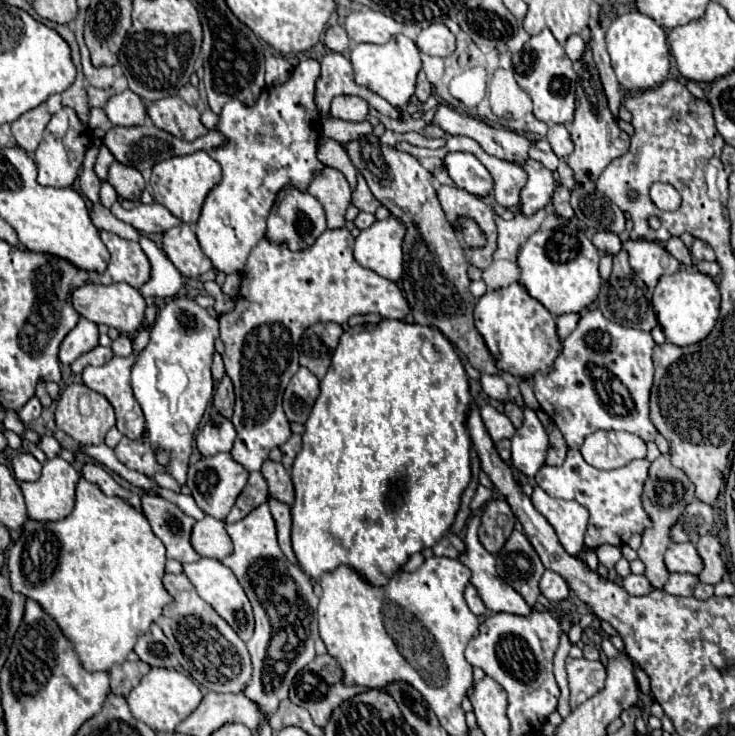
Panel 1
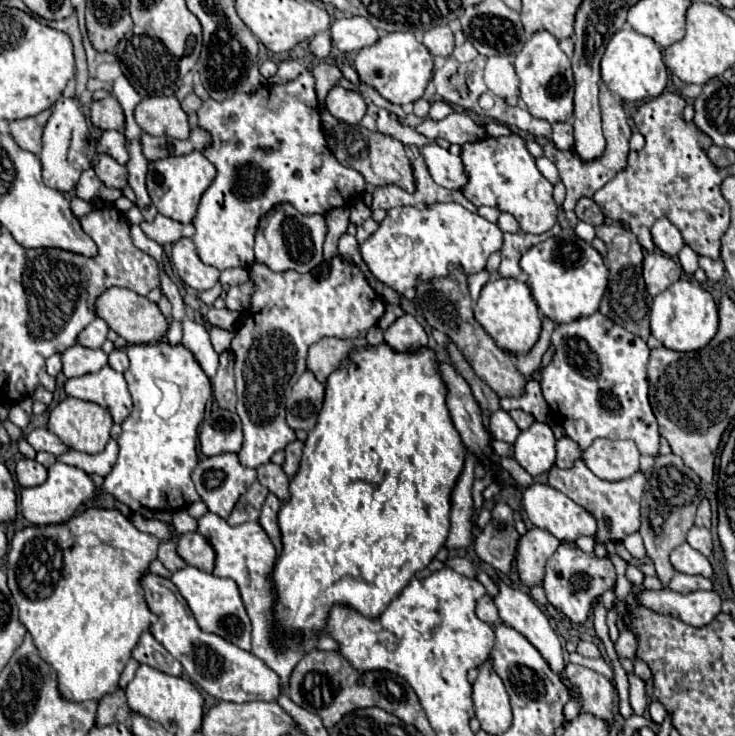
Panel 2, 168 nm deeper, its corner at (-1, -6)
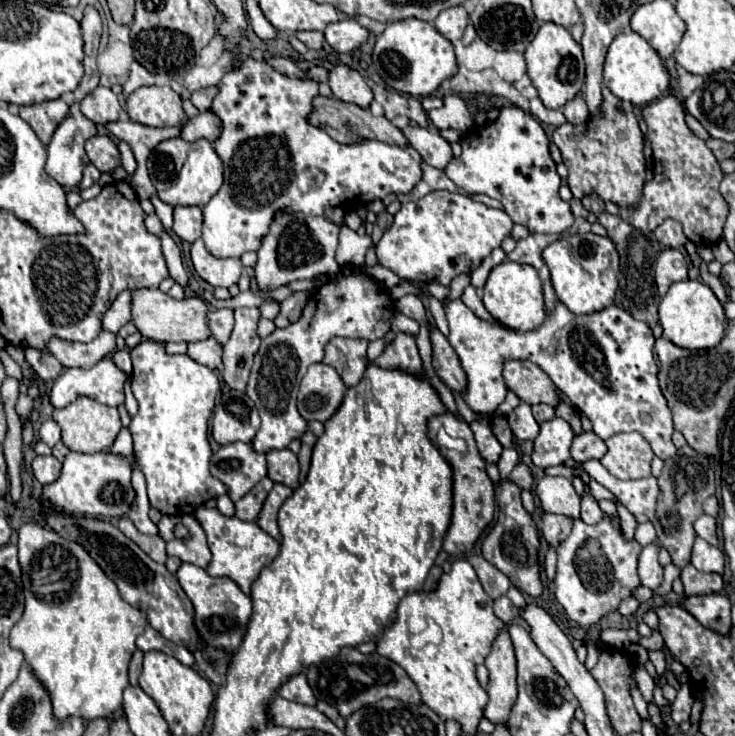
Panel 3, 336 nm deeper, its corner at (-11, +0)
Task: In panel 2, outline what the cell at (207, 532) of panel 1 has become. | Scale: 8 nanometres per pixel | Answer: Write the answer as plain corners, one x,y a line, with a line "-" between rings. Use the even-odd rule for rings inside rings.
198,532
182,534
182,538
178,540
178,546
176,546
176,552
188,566
194,566
202,572
212,572
212,568
214,568
216,554
214,554
212,546
208,544
208,540

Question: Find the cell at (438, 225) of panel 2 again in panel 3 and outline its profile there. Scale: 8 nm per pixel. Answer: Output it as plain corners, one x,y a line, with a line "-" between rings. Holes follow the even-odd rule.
436,190
418,202
402,204
392,226
376,244
376,256
382,266
390,268
402,280
448,286
454,276
472,274
510,234
512,218
504,210
474,202
464,194

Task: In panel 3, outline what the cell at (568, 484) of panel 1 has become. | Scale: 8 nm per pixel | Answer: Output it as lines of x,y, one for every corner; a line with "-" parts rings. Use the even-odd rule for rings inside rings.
600,460
584,462
582,470
592,480
610,490
634,514
638,524
652,522
656,510
656,496
658,496
658,482
654,476
640,480
618,480
600,464

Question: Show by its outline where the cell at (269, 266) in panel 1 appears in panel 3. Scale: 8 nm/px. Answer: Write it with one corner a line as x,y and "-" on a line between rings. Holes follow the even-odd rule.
344,268
314,292
312,300
304,306
302,316
294,324
286,328
276,328
270,336
266,336
260,344
260,350
256,352
246,390
246,394
256,404
262,420
252,440
254,450
260,454
266,454
270,450
282,450
292,440
304,436
308,424
296,408
298,386
308,366
322,362
324,346
332,336
366,340
382,338
390,330
392,314
394,304
390,300
390,294
384,290
382,296
380,284
370,274
366,274
362,268

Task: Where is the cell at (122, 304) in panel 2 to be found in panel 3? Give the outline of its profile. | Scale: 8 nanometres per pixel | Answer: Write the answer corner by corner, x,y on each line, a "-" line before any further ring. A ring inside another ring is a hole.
138,288
132,294
132,324
144,338
154,342
196,342
208,338
210,330
206,326
206,310
208,306
196,296
174,300
152,288

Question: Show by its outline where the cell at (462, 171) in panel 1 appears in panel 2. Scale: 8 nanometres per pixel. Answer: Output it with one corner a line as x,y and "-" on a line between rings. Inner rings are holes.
426,144
420,148
424,164
432,176
432,180
444,188
460,190
466,184
466,176
462,176
462,160
440,148
438,144

